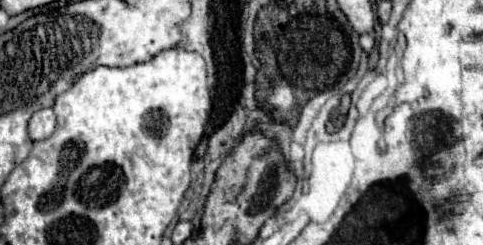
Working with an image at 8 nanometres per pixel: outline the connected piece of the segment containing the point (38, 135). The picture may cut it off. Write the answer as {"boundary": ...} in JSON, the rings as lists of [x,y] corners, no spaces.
{"boundary":[[[42,108],[38,112],[34,112],[34,116],[30,118],[28,124],[28,132],[30,132],[30,140],[38,142],[38,140],[46,140],[52,136],[56,128],[56,116],[52,108]]]}

